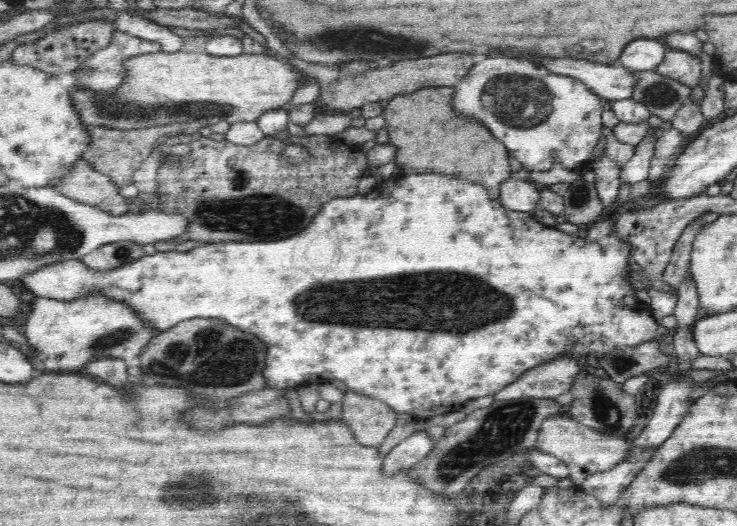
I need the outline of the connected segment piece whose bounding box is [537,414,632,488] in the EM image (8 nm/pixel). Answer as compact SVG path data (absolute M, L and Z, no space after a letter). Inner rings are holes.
M568 414L552 415L541 422L537 438L540 451L556 456L567 464L573 486L580 488L591 474L604 472L618 466L627 457L632 441L626 437L606 435L580 424Z

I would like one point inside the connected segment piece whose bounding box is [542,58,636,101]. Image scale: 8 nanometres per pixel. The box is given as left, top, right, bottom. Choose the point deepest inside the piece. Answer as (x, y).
(614, 82)

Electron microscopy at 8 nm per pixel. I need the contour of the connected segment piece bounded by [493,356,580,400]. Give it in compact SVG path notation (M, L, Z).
M552 358L544 364L530 368L518 380L493 394L494 400L516 400L520 398L551 398L567 393L572 388L574 376L578 375L575 358Z

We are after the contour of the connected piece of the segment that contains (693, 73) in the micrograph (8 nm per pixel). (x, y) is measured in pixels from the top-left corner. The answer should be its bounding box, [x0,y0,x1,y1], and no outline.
[654,49,702,88]

